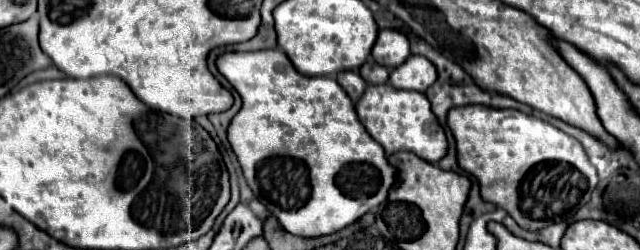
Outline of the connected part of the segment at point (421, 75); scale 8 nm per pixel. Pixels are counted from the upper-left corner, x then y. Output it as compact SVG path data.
M410 56L402 66L390 72L390 84L400 90L426 92L438 78L434 64L422 56Z

